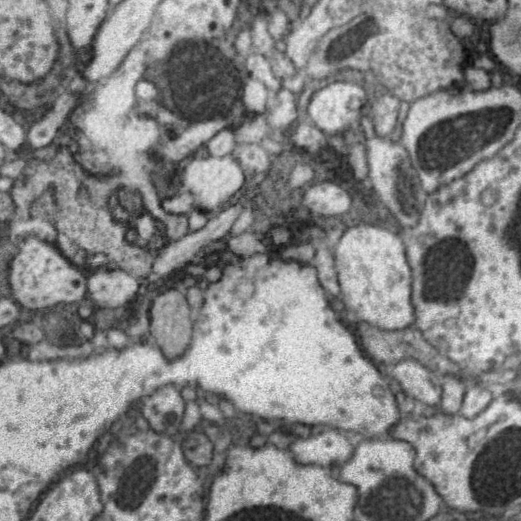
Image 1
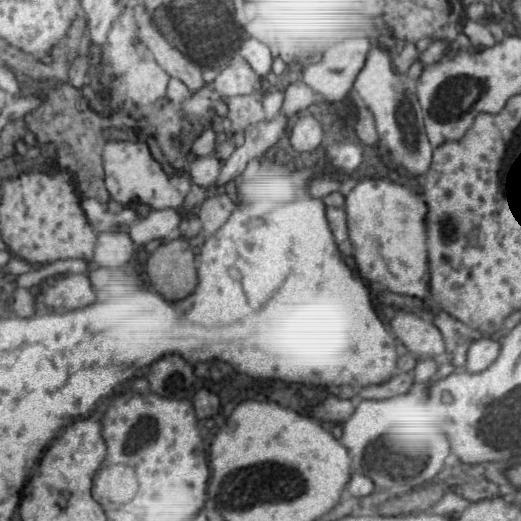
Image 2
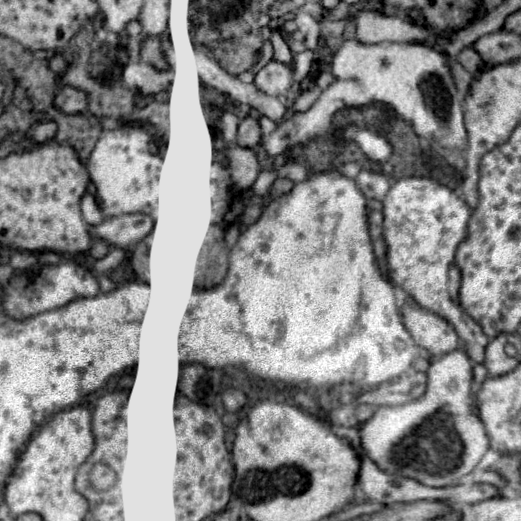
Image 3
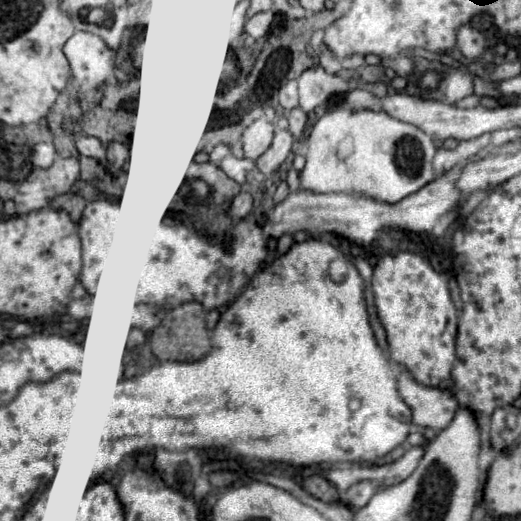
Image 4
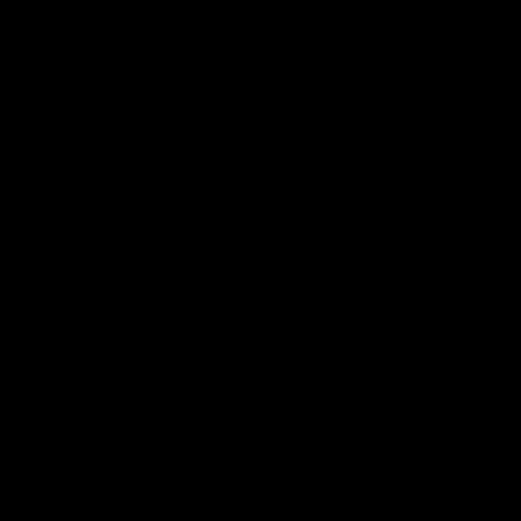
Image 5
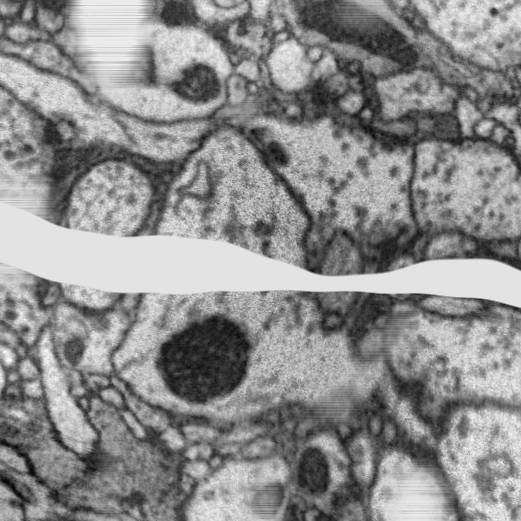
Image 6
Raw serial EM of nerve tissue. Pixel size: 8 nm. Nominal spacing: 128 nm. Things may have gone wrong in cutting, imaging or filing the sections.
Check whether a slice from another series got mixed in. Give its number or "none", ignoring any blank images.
none

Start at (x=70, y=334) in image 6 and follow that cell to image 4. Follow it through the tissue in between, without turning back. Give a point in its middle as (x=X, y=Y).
(x=434, y=409)

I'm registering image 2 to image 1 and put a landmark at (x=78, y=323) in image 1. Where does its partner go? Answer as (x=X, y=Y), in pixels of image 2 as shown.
(x=85, y=282)

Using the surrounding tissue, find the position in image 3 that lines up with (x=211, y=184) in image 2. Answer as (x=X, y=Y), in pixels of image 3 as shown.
(x=249, y=185)

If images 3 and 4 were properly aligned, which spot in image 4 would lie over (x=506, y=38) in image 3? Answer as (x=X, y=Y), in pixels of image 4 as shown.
(x=485, y=116)

